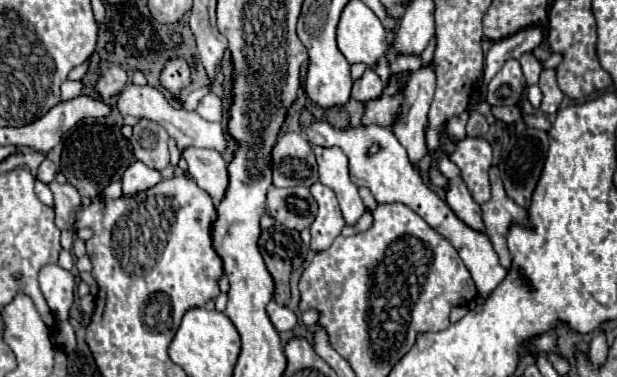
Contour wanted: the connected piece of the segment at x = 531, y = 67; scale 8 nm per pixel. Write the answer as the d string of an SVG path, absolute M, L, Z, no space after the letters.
M524 54L524 56L520 58L520 64L522 64L524 74L540 74L540 72L542 72L540 62L538 62L532 54Z

